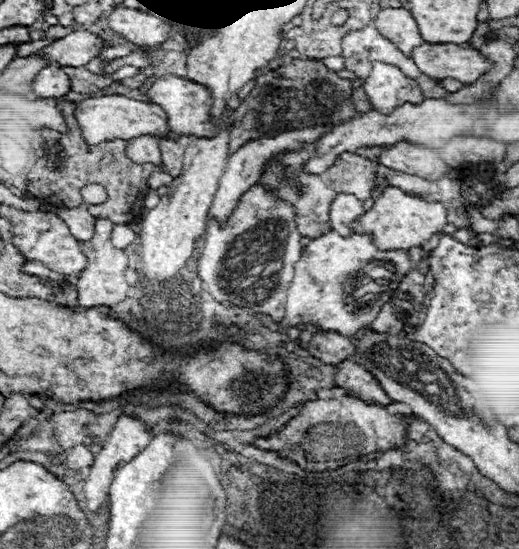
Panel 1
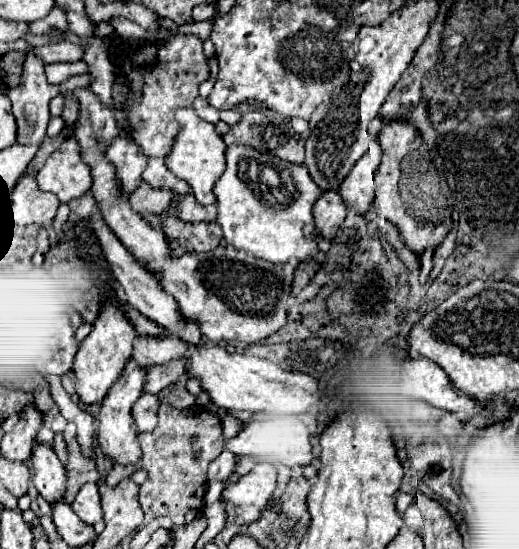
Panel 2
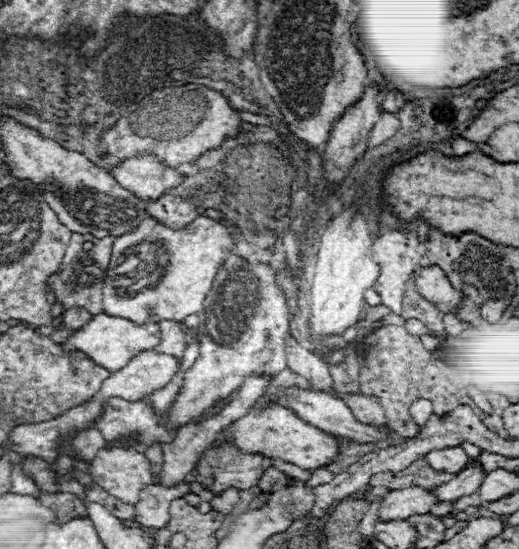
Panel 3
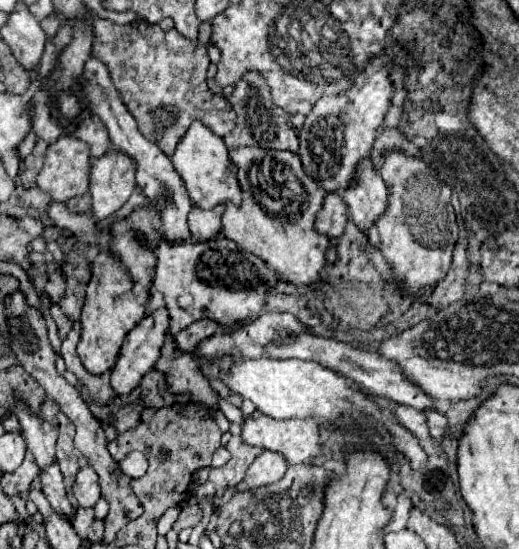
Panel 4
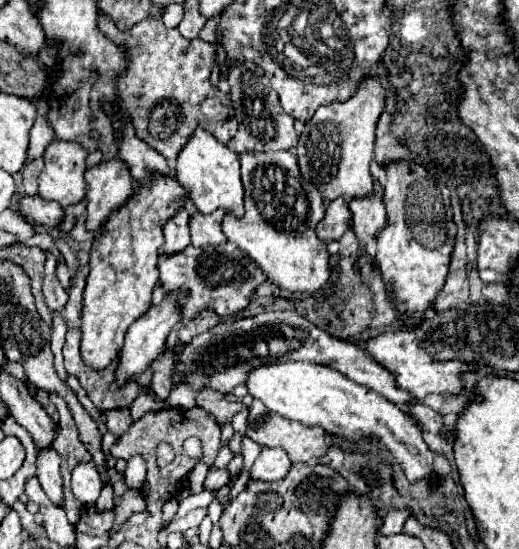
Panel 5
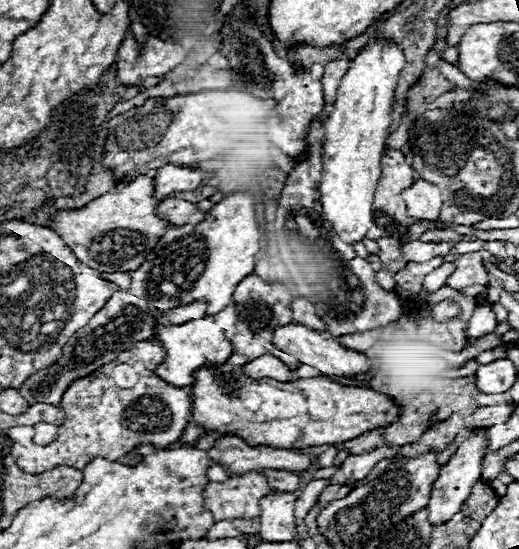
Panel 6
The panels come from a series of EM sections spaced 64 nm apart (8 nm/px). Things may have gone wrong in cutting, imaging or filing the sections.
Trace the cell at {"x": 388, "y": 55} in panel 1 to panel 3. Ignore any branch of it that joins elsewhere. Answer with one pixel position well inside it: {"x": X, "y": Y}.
{"x": 153, "y": 511}

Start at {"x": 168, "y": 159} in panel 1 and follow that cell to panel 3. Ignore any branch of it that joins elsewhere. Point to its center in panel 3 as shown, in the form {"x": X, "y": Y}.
{"x": 307, "y": 362}

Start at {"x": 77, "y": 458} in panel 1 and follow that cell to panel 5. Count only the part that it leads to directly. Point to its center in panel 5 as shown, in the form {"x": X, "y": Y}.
{"x": 431, "y": 420}

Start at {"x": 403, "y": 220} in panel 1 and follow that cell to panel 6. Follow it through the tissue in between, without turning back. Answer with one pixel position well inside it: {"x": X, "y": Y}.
{"x": 189, "y": 346}

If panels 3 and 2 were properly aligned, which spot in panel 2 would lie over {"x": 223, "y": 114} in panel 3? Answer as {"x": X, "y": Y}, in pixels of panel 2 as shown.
{"x": 426, "y": 250}

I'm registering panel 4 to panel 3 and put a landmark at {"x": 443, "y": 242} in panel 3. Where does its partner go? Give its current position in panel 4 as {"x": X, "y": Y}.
{"x": 305, "y": 482}

